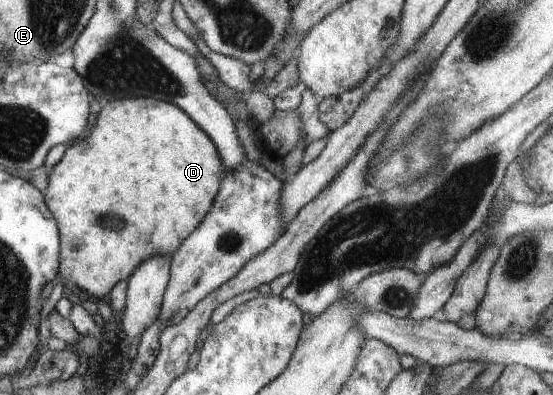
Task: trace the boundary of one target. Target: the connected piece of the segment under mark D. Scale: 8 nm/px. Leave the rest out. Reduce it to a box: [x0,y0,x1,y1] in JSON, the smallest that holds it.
[44,98,225,299]

